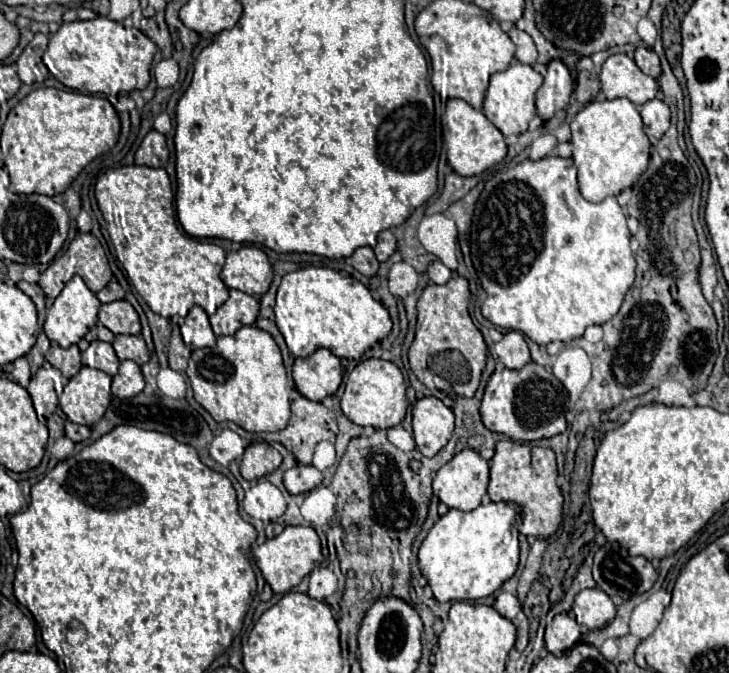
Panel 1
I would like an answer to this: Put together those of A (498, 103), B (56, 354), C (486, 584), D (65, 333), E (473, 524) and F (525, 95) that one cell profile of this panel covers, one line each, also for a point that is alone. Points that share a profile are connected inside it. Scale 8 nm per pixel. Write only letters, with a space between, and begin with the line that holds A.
A F
B
C E
D

